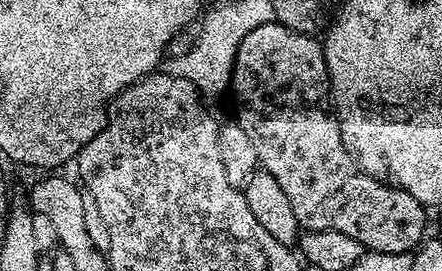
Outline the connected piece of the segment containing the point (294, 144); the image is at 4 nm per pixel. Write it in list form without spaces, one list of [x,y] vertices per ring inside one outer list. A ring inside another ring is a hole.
[[[276,20],[263,23],[262,26],[255,27],[241,43],[239,43],[238,53],[235,55],[231,94],[237,100],[237,116],[235,122],[243,129],[243,132],[251,139],[252,146],[258,156],[258,166],[264,172],[275,175],[275,180],[279,182],[279,187],[286,193],[287,199],[291,199],[291,208],[295,211],[295,219],[302,230],[310,233],[319,231],[343,231],[343,235],[351,235],[351,239],[359,239],[359,243],[365,246],[366,250],[374,253],[413,253],[426,240],[425,234],[425,213],[426,206],[415,199],[406,189],[396,189],[393,185],[375,179],[371,175],[362,173],[353,156],[347,151],[347,147],[341,138],[341,125],[337,121],[337,114],[331,108],[331,90],[329,88],[329,72],[325,62],[325,46],[316,36],[307,33],[296,33],[291,31],[286,25],[278,25]]]

